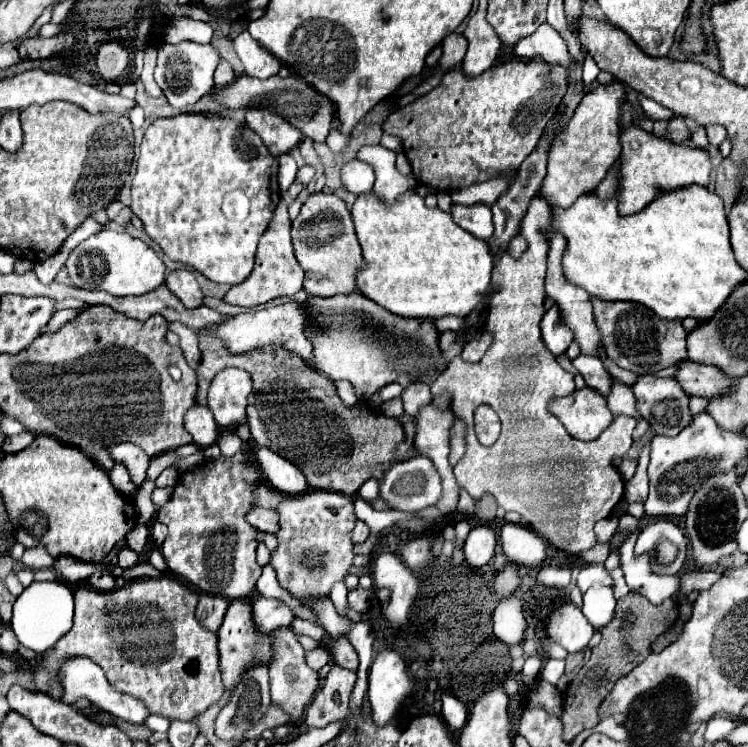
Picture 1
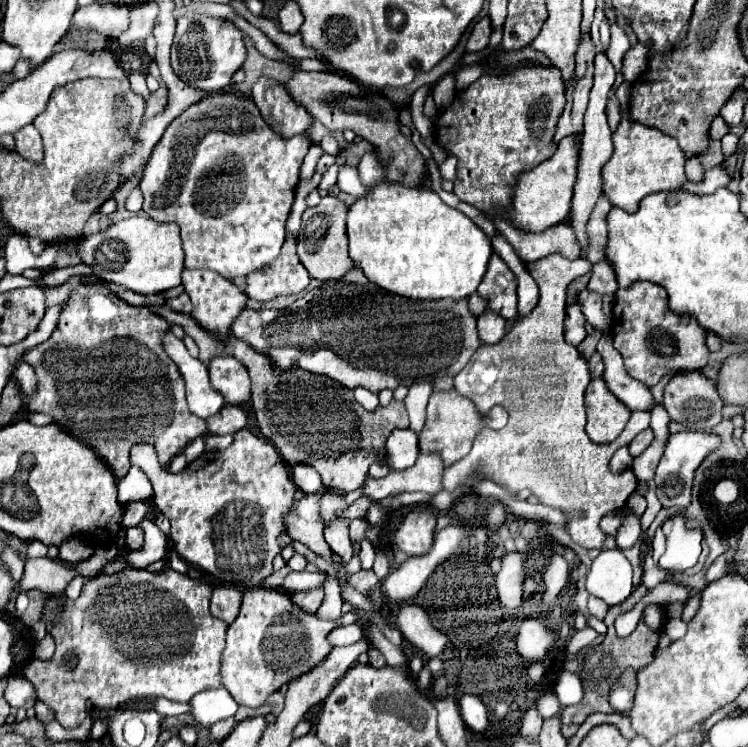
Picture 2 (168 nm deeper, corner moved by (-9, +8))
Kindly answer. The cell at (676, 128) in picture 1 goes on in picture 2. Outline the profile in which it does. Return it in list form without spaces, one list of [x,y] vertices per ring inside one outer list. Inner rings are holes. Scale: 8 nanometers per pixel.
[[[716,116],[714,122],[712,122],[712,130],[710,130],[712,140],[722,140],[728,132],[730,132],[730,126],[724,122],[722,116]]]

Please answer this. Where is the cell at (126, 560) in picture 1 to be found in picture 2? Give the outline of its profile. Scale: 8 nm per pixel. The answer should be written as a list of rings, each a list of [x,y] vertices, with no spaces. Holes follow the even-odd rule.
[[[134,526],[134,528],[128,528],[128,536],[126,536],[126,546],[130,550],[138,550],[142,548],[142,542],[144,542],[144,530],[140,526]]]

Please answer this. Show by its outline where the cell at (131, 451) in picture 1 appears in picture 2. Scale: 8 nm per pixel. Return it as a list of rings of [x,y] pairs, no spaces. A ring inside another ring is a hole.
[[[242,428],[226,450],[204,452],[178,474],[150,472],[150,464],[158,464],[154,456],[152,445],[136,444],[130,462],[150,478],[154,504],[170,518],[170,536],[178,556],[228,586],[260,586],[272,574],[272,560],[282,552],[278,536],[286,532],[284,516],[292,510],[298,490],[276,446]]]

